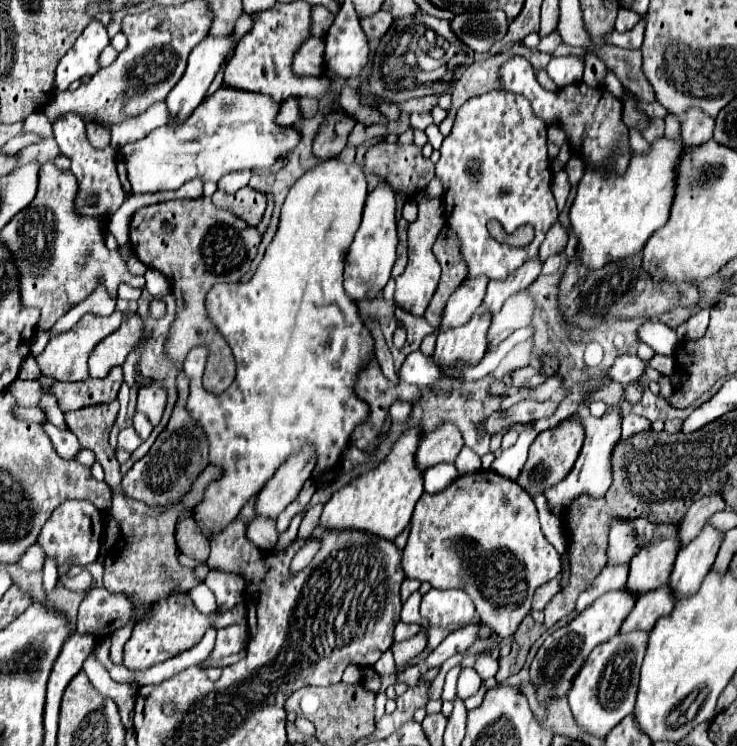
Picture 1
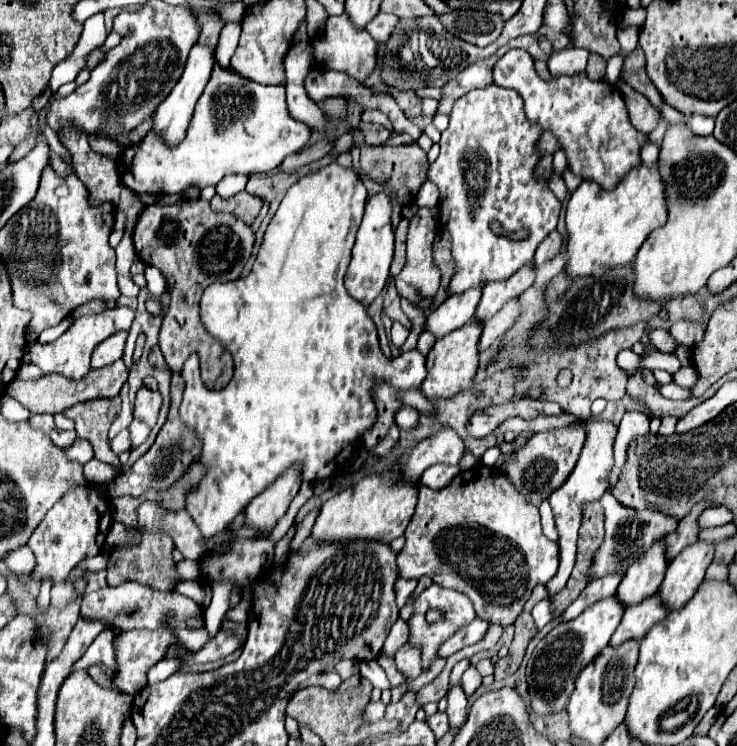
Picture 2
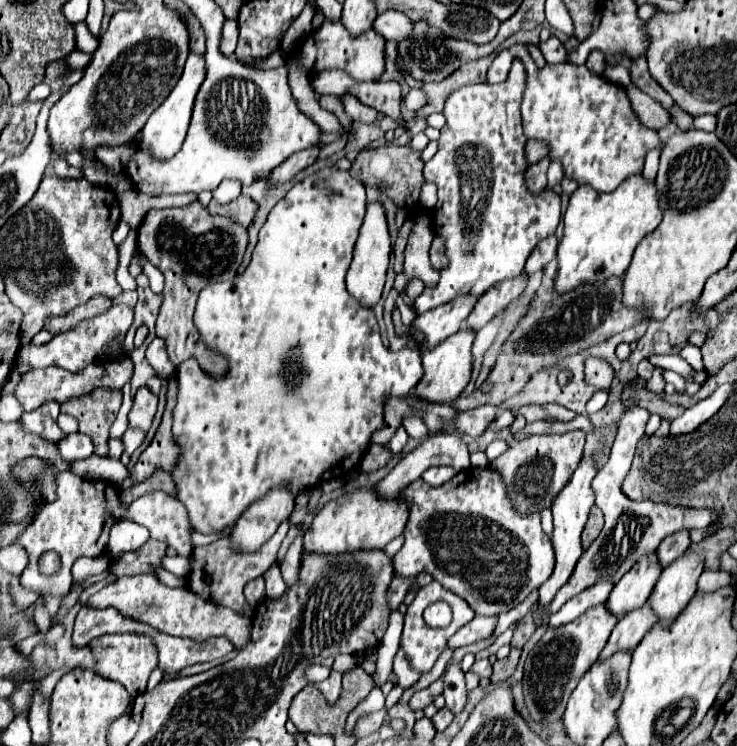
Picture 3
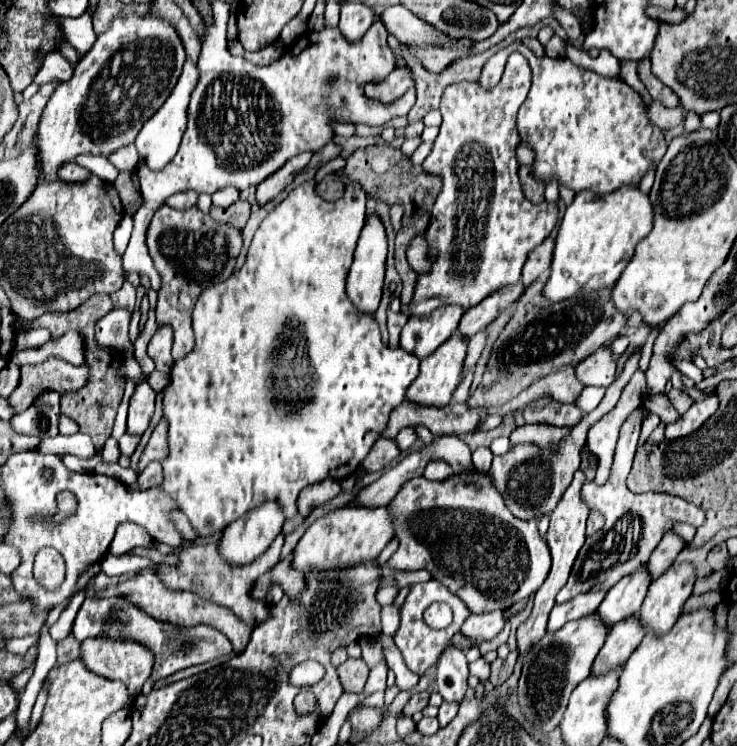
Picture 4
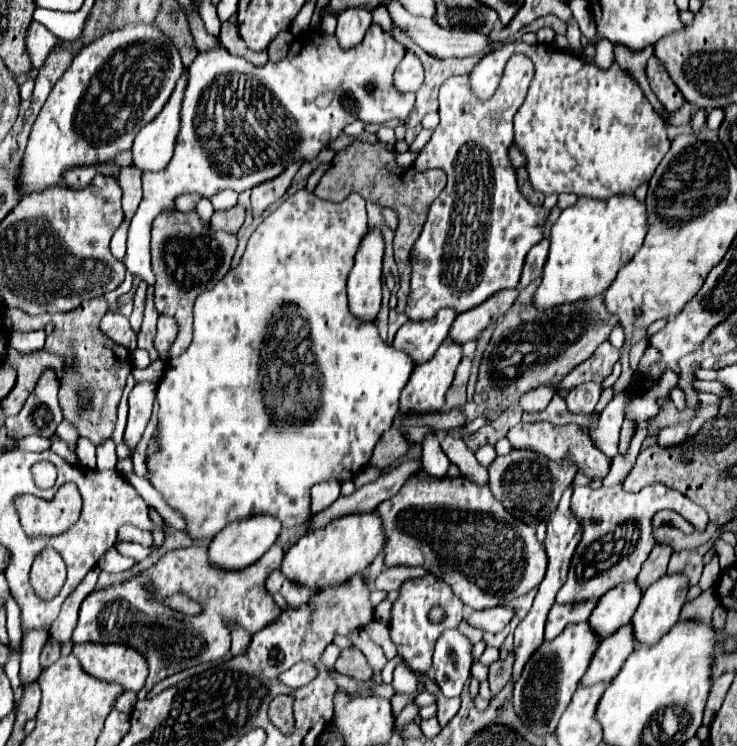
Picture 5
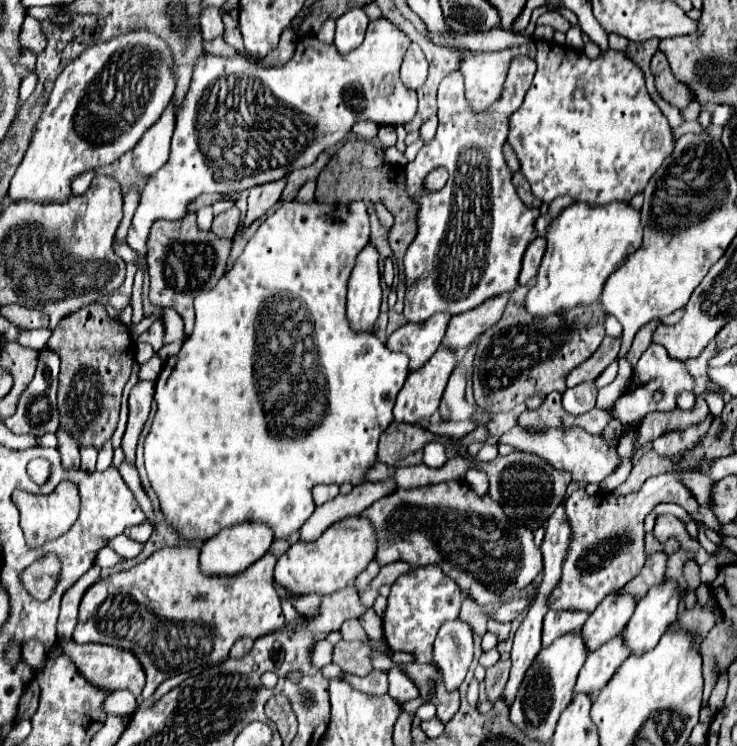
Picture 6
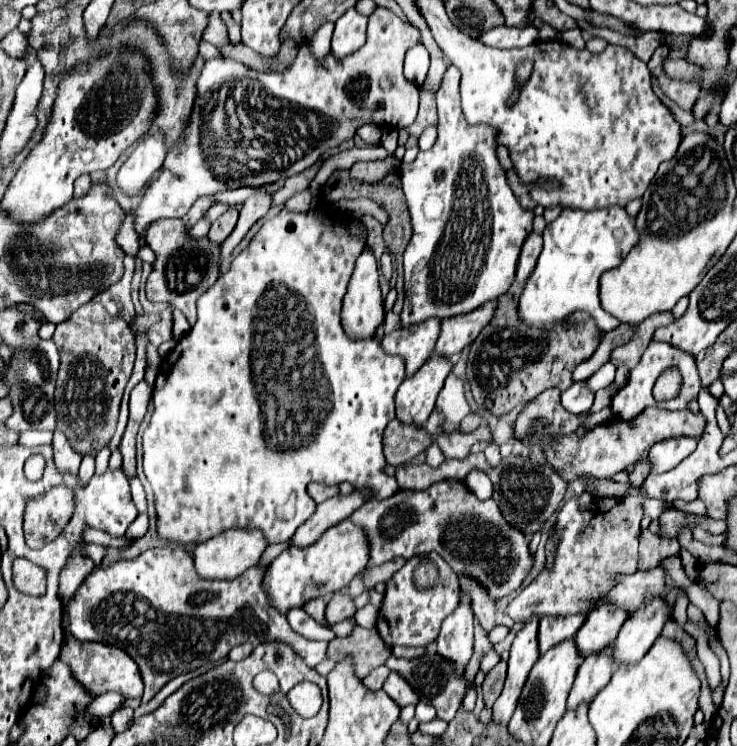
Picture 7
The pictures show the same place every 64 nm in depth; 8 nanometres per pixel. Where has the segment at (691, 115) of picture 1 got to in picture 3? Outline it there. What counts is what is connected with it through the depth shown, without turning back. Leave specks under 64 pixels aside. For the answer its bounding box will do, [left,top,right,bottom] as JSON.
[694,114,716,132]

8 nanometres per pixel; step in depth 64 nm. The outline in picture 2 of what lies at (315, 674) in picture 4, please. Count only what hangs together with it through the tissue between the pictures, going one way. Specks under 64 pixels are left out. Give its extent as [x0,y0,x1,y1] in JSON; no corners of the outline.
[334,658,358,680]

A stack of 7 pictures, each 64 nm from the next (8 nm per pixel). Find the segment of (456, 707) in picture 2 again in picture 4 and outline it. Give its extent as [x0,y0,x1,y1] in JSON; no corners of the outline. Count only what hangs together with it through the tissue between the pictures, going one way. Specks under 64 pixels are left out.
[434,644,470,702]

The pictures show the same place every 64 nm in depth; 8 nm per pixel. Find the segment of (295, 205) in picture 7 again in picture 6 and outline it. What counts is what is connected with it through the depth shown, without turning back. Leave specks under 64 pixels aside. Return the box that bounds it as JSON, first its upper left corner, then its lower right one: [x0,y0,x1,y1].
[296,180,316,204]

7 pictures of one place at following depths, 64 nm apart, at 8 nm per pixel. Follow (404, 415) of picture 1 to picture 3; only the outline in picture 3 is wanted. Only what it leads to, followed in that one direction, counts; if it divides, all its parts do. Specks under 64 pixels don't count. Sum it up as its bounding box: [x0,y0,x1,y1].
[404,414,428,438]

